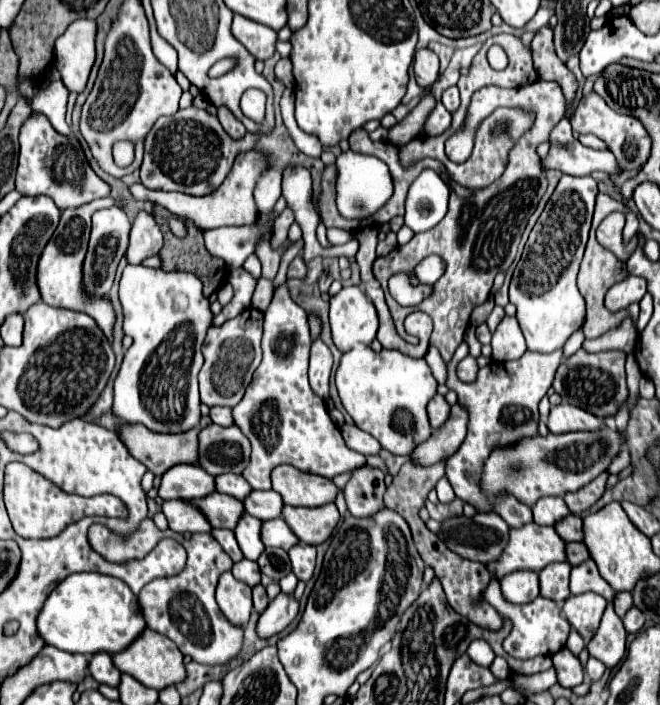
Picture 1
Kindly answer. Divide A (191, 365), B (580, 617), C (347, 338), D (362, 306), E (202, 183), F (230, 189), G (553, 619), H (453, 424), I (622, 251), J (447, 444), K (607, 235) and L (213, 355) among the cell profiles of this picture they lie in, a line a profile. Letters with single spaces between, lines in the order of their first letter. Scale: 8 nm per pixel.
A
B
C D
E
F
G
H J
I K
L

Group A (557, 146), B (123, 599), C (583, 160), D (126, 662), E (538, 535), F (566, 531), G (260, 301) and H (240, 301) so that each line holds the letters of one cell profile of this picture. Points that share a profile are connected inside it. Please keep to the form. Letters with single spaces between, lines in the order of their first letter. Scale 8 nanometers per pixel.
A C
B
D
E
F
G
H

